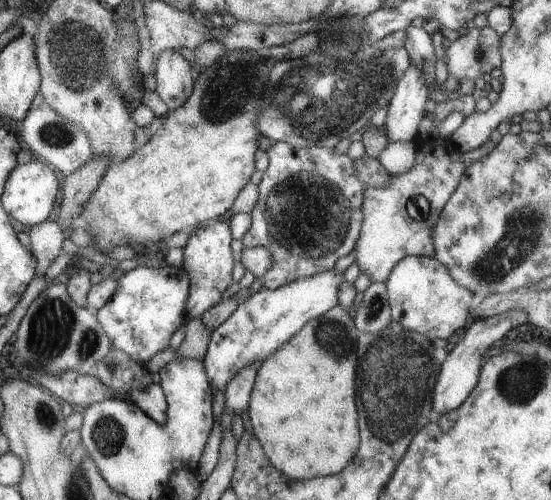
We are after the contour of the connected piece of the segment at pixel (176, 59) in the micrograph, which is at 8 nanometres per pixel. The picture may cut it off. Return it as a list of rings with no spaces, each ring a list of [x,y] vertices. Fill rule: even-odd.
[[[173,49],[163,51],[155,59],[157,96],[167,104],[170,110],[183,106],[194,91],[191,66],[179,52]]]

